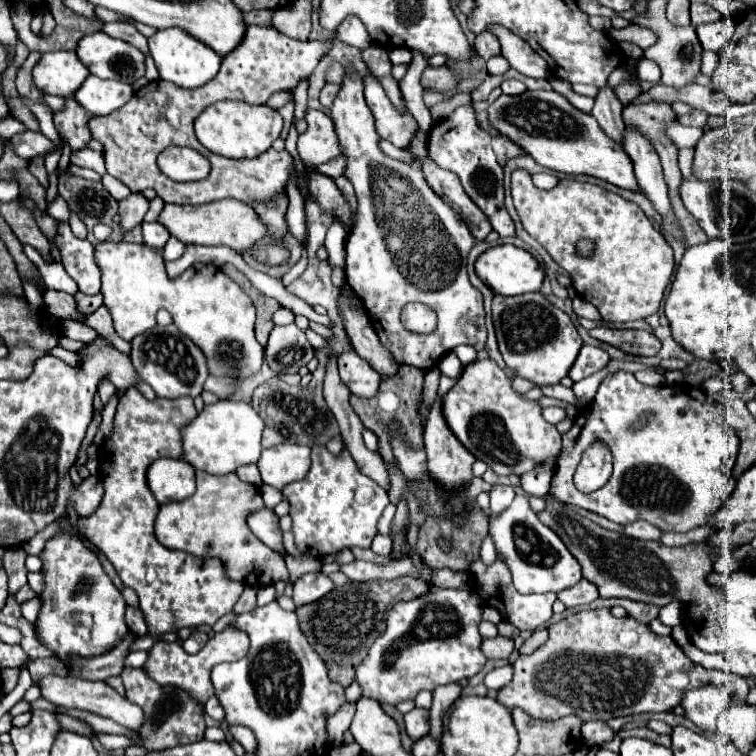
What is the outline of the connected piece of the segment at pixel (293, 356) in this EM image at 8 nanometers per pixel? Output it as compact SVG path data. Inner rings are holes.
M295 324L275 326L271 330L265 356L275 374L297 374L297 370L307 366L313 358L313 346Z

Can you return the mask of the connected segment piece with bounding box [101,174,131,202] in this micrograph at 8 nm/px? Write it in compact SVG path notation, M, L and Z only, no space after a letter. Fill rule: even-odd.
M105 174L105 176L101 178L101 184L105 186L105 190L107 190L117 202L123 200L123 198L127 198L127 196L131 194L131 190L129 190L125 184L121 184L121 180L117 180L117 178L109 176L109 174Z

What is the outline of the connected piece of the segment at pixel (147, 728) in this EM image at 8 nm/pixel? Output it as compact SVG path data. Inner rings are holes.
M125 668L123 674L123 684L125 684L125 698L133 704L137 704L143 710L143 724L137 730L139 740L131 740L129 736L123 734L105 734L105 732L95 732L97 740L105 750L125 750L133 744L145 746L149 752L161 752L161 748L173 748L177 744L191 744L197 742L205 736L205 706L197 704L197 700L191 700L189 692L181 692L181 688L169 688L163 684L157 684L145 668Z

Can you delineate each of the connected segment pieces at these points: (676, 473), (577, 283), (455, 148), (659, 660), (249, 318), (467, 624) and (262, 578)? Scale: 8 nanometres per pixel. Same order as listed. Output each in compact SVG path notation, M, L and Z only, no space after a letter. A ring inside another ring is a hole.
M613 372L605 376L599 384L593 404L581 410L573 422L573 428L567 434L563 434L563 448L551 480L551 492L563 504L585 508L623 526L635 520L647 520L661 532L689 532L697 526L707 524L707 518L713 512L717 512L733 492L733 466L737 460L737 450L737 434L725 422L721 408L715 402L711 402L701 388L695 390L687 384L645 386L637 382L631 372ZM643 412L653 414L649 424L641 430L633 430L631 424L639 420L639 414ZM583 440L603 442L613 452L613 476L601 490L593 494L581 494L573 486L573 474L583 454Z
M513 170L511 196L523 228L569 272L573 288L583 300L599 310L601 320L641 320L659 310L675 266L673 250L637 204L595 184L571 178L565 178L553 190L543 192L531 182L527 170ZM579 240L591 240L595 244L591 258L577 254L575 246Z
M471 104L459 106L447 118L437 120L429 132L429 158L439 166L459 176L469 198L483 210L489 218L493 230L505 238L515 234L515 226L511 216L503 206L503 168L497 164L495 154L491 150L491 134L479 126L475 110Z
M607 608L585 610L551 624L549 638L529 656L519 656L513 664L513 680L497 692L497 700L509 710L523 708L527 714L543 720L557 720L569 714L577 714L583 720L603 720L617 716L631 716L641 712L669 712L681 704L681 696L687 690L715 684L723 686L729 676L721 670L705 670L693 664L671 636L657 636L647 624L637 622L631 616L613 618Z
M97 242L97 266L101 268L101 294L113 316L115 332L123 340L133 340L141 332L155 326L159 308L169 310L175 326L189 336L207 356L213 376L233 376L245 380L259 372L263 364L263 348L255 340L255 306L249 296L219 268L211 264L193 264L179 278L171 280L165 274L161 252L145 244L131 242Z
M435 588L407 602L397 602L387 612L387 630L383 636L369 648L367 658L357 666L355 680L361 686L361 696L377 700L379 704L397 706L403 700L415 700L421 690L429 690L457 682L461 678L471 678L483 670L487 658L481 654L481 634L477 630L481 622L483 602L473 590L457 588Z
M197 470L197 492L183 502L161 504L155 520L157 540L171 550L183 550L195 556L217 556L223 560L229 578L249 586L269 586L279 578L287 580L283 558L265 548L247 526L247 514L263 508L261 494L255 486L241 482L235 474L213 476Z

